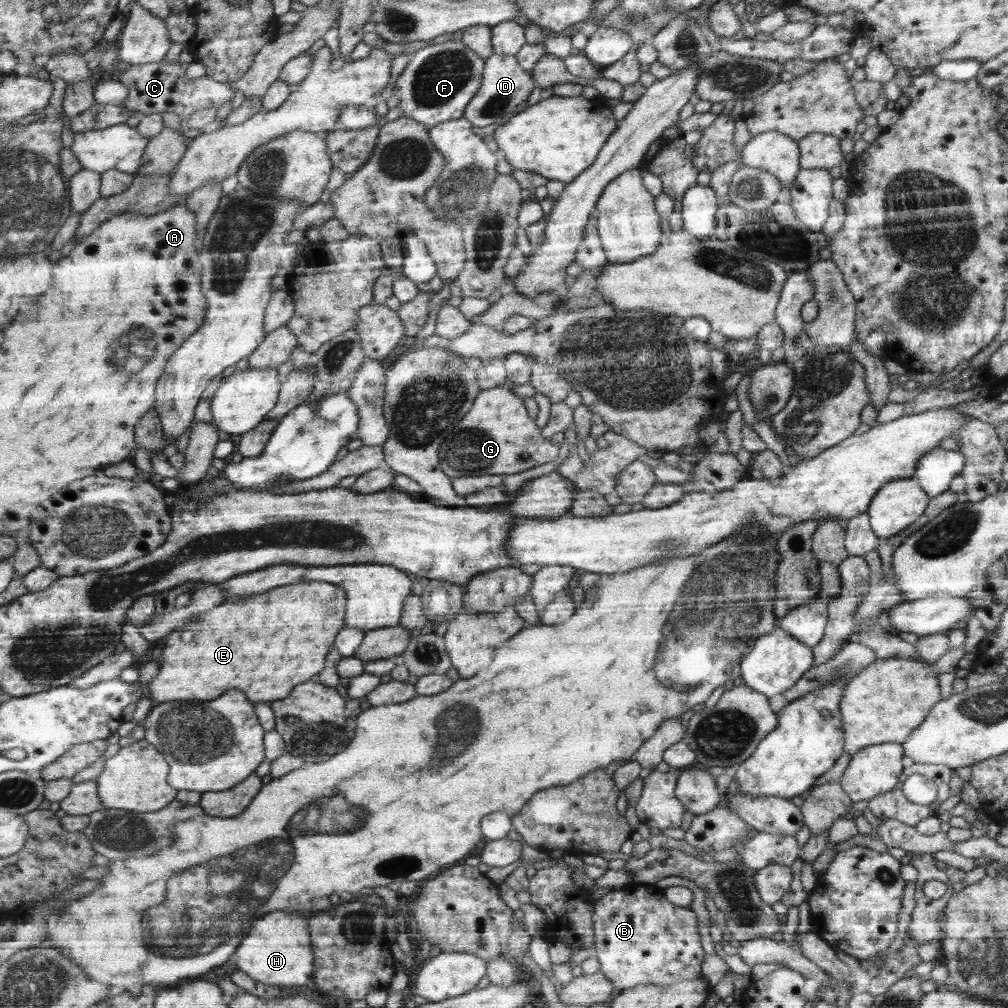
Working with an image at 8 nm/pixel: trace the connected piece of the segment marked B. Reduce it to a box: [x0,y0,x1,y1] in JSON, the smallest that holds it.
[592,882,704,992]

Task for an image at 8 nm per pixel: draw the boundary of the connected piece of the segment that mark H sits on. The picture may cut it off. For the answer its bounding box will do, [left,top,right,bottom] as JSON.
[236,912,314,986]

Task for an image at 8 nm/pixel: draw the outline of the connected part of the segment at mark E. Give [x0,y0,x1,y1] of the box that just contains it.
[149,580,348,704]

